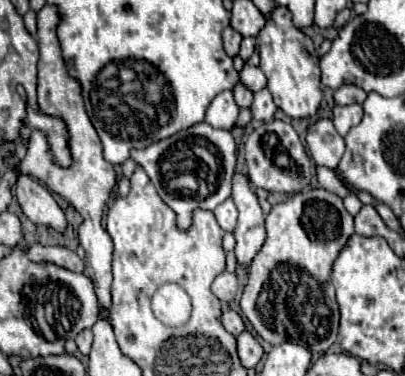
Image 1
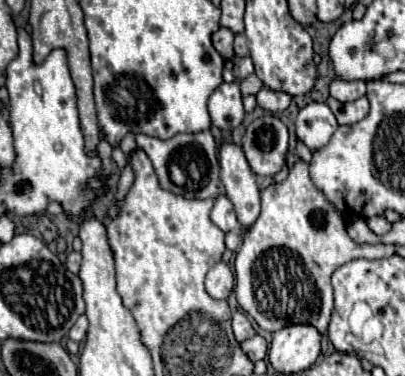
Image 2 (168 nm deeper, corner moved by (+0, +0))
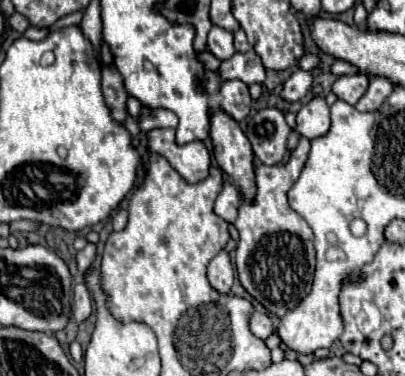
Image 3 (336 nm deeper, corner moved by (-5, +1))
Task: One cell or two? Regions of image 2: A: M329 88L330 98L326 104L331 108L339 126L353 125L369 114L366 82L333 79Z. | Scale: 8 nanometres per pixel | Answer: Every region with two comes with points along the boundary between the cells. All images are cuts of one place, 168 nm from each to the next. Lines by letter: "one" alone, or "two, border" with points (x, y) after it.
A: two, border (365, 96), (360, 96), (346, 102), (330, 98)

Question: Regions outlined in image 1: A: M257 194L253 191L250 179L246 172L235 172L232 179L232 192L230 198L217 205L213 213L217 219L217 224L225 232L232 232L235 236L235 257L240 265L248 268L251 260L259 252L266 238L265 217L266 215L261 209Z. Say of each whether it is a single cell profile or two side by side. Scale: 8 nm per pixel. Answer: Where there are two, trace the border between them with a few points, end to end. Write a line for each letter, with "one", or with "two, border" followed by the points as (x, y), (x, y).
A: two, border (229, 198), (234, 203), (237, 212), (237, 219), (232, 231)

